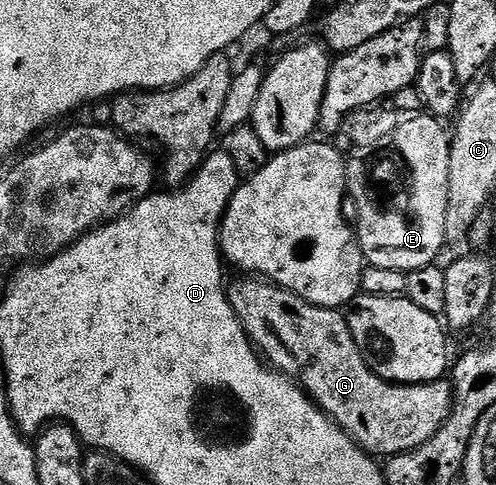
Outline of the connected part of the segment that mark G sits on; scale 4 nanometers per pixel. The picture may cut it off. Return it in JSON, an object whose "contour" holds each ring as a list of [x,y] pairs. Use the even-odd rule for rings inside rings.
{"contour":[[[240,280],[244,281],[236,281],[233,285],[231,282],[227,286],[228,302],[234,307],[253,345],[279,372],[291,377],[364,452],[380,459],[391,459],[399,453],[422,447],[422,443],[426,443],[444,426],[452,414],[454,390],[451,380],[427,381],[421,385],[393,385],[391,381],[384,381],[372,370],[369,358],[354,339],[347,316],[340,309],[312,305],[270,281]]]}

